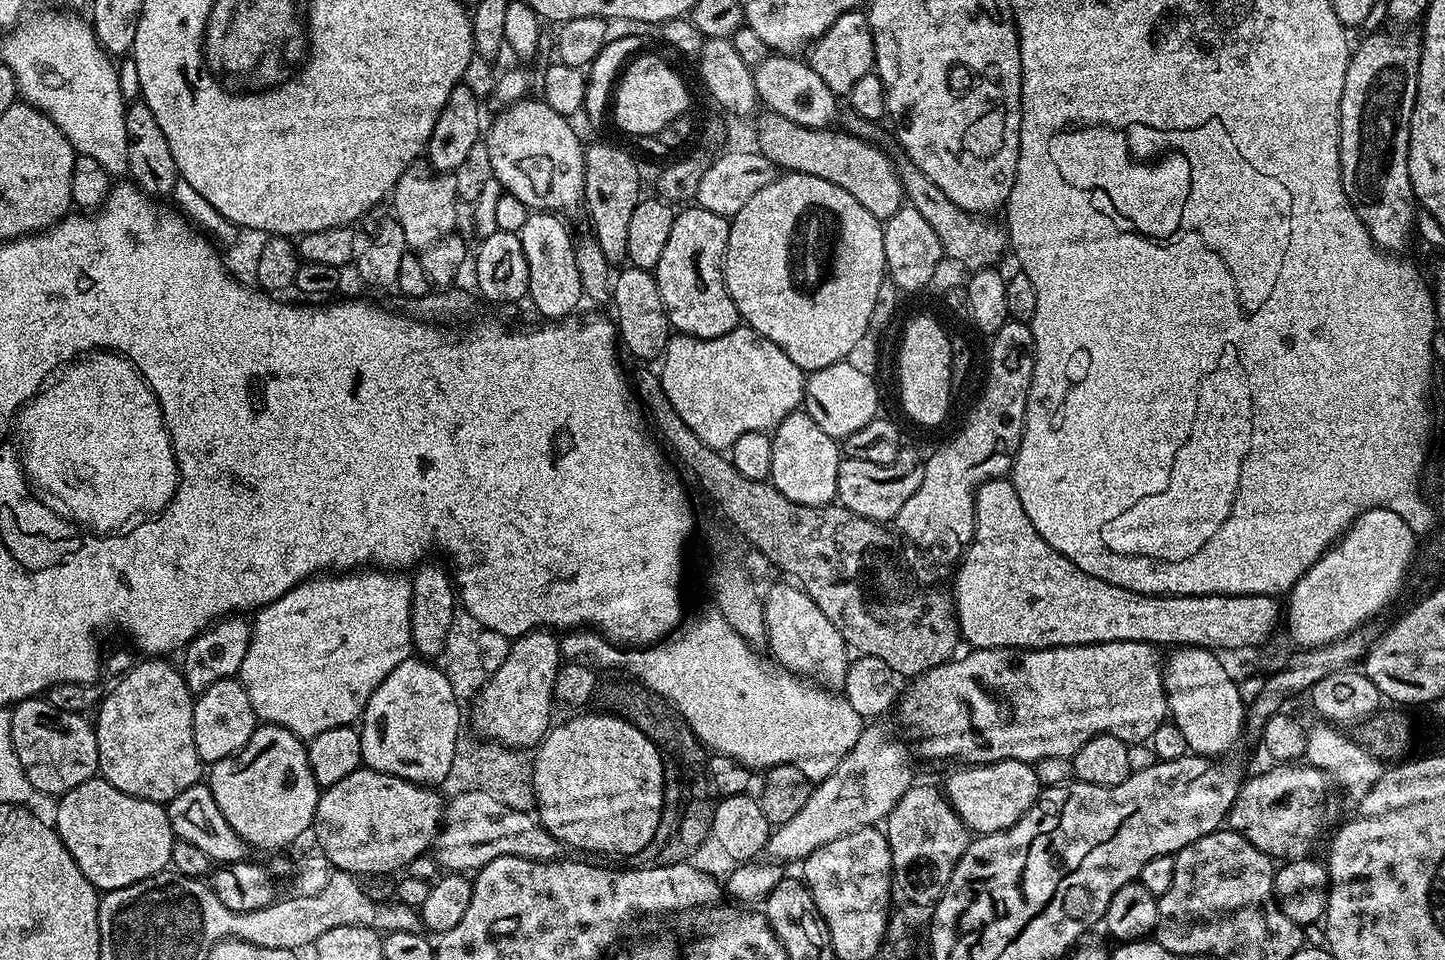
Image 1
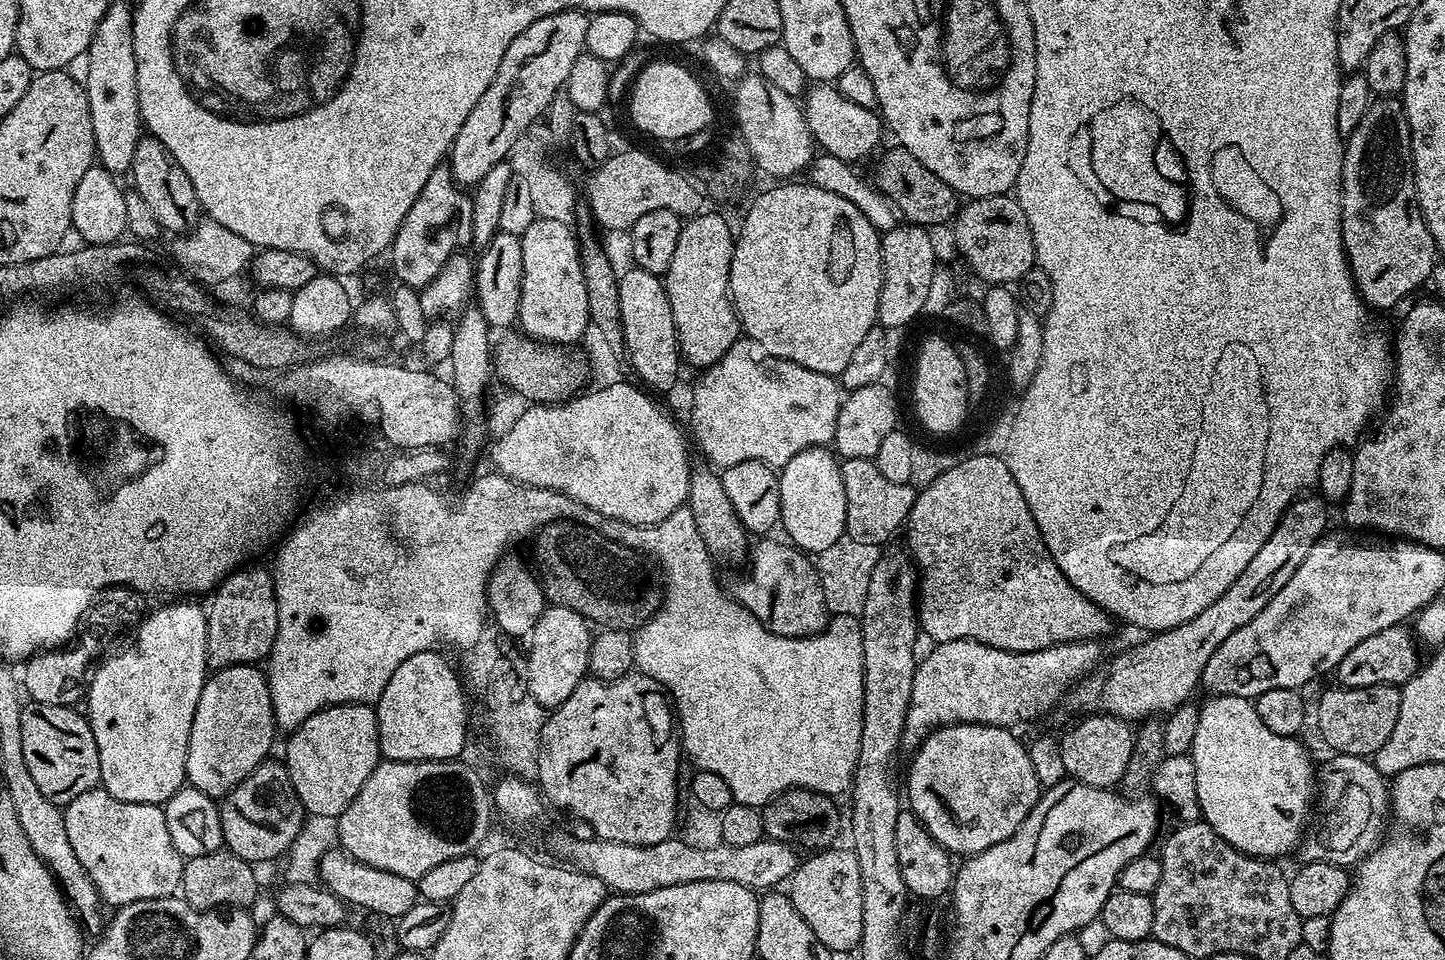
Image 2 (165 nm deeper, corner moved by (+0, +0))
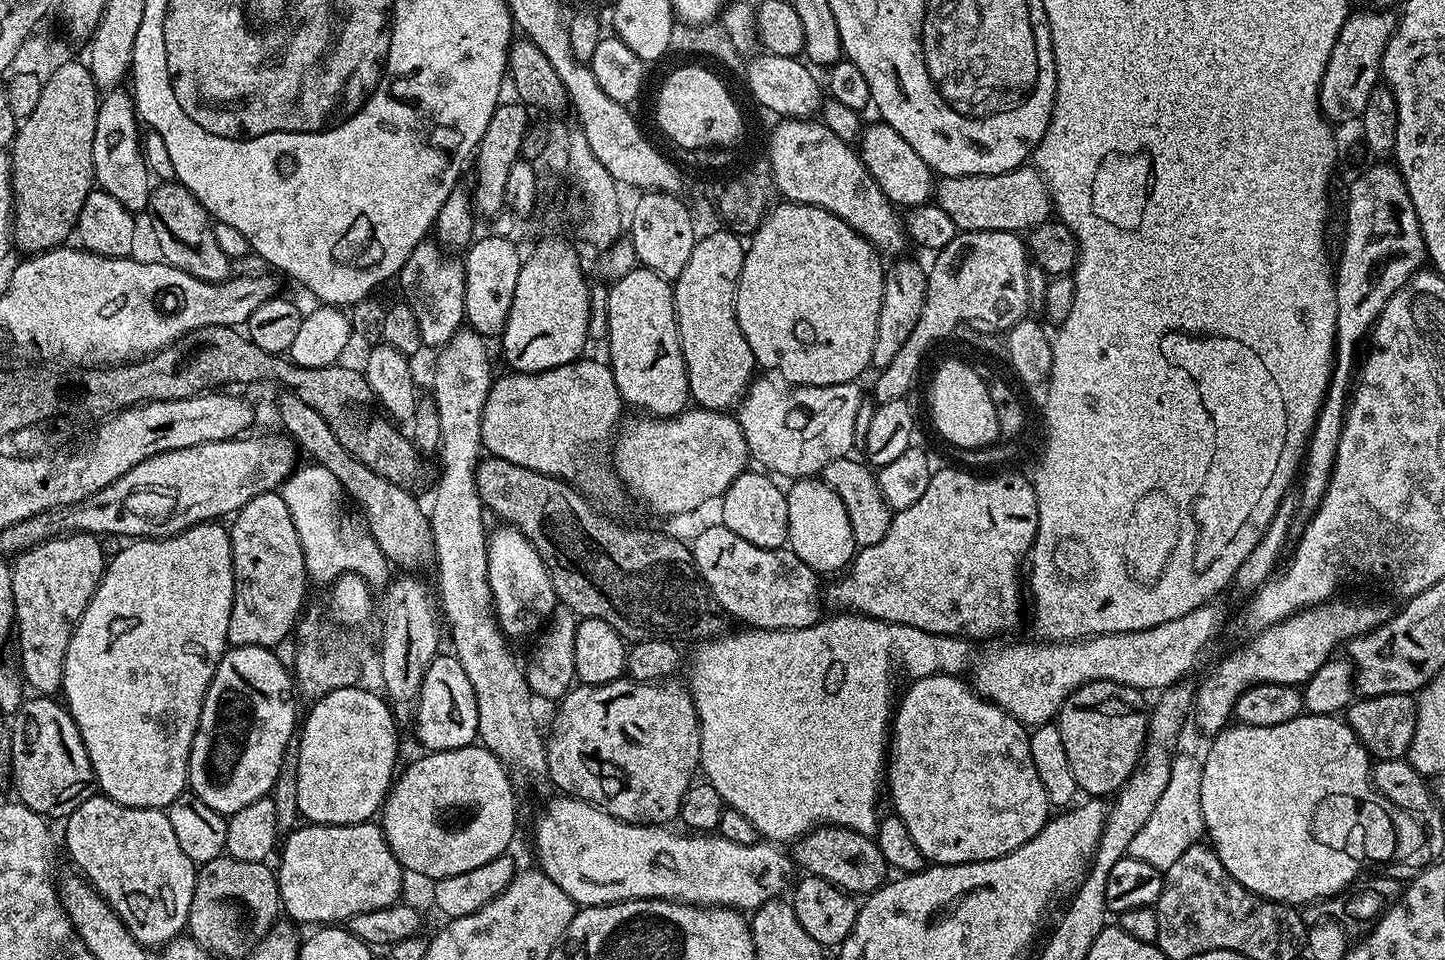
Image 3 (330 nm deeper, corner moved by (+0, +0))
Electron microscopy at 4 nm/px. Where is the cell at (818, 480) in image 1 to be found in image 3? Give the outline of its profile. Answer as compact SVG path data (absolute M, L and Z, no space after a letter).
M820 478L797 480L787 489L788 497L788 542L791 548L806 566L810 566L817 574L836 572L839 568L847 569L851 565L858 549L854 542L854 534L850 530L850 518L846 514L846 506L842 506L842 498L834 494L834 490Z

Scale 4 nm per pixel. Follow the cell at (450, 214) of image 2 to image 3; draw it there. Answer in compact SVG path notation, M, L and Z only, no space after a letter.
M425 242L419 244L414 254L410 254L410 258L406 258L406 266L402 266L398 283L404 291L403 299L417 318L423 347L428 350L443 348L450 342L450 338L460 331L466 320L464 314L466 282L463 263L459 259L450 258L449 253L439 243Z

